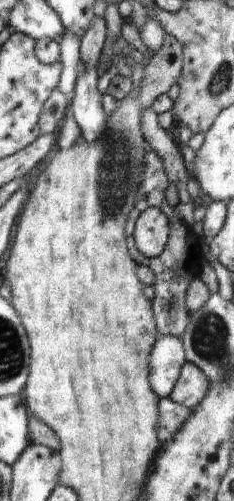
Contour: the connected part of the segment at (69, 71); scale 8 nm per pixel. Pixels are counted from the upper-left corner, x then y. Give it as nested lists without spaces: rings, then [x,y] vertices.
[[[66,30],[59,41],[61,74],[58,82],[58,89],[66,97],[71,99],[74,95],[74,86],[77,78],[77,71],[81,65],[79,54],[79,37]]]

